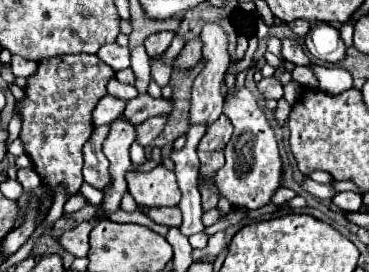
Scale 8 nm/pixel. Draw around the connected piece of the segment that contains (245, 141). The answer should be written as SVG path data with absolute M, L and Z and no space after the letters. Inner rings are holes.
M226 74L226 88L228 88L228 94L224 98L222 114L228 116L228 120L232 122L234 134L224 150L226 162L216 172L212 182L216 186L218 196L226 198L234 208L258 210L266 206L272 200L274 192L282 186L284 164L280 158L276 132L270 126L264 110L258 106L258 100L254 98L254 94L246 86L236 88L236 74Z

